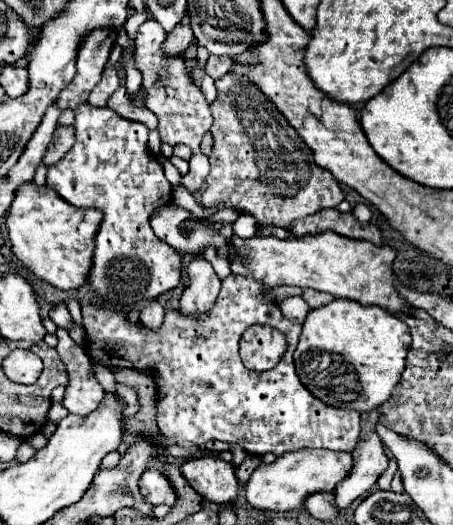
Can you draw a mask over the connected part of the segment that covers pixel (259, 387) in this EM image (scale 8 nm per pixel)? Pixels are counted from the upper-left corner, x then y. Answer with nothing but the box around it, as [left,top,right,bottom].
[81,274,361,456]

